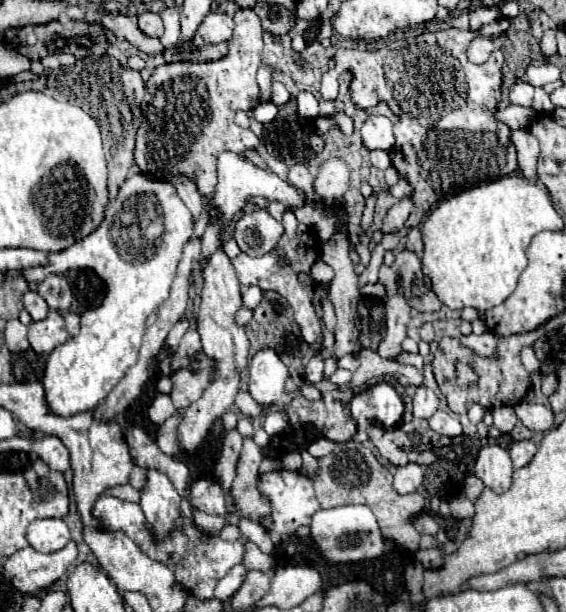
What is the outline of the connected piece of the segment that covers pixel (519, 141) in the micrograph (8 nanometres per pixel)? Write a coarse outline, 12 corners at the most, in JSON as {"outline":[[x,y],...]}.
{"outline":[[527,129],[511,133],[521,173],[537,179],[535,167],[541,147]]}

